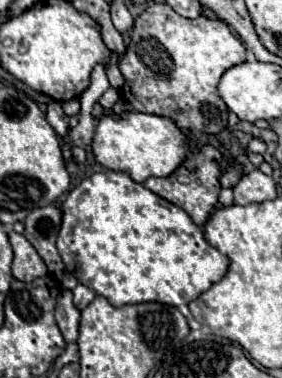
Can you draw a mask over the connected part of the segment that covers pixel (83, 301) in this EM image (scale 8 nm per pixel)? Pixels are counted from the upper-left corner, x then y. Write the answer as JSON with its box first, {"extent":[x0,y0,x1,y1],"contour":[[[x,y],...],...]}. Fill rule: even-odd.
{"extent":[73,285,95,309],"contour":[[[77,285],[75,289],[73,289],[73,295],[75,295],[75,307],[77,309],[85,309],[93,299],[95,299],[95,291],[91,291],[89,287],[85,287],[85,285]]]}

